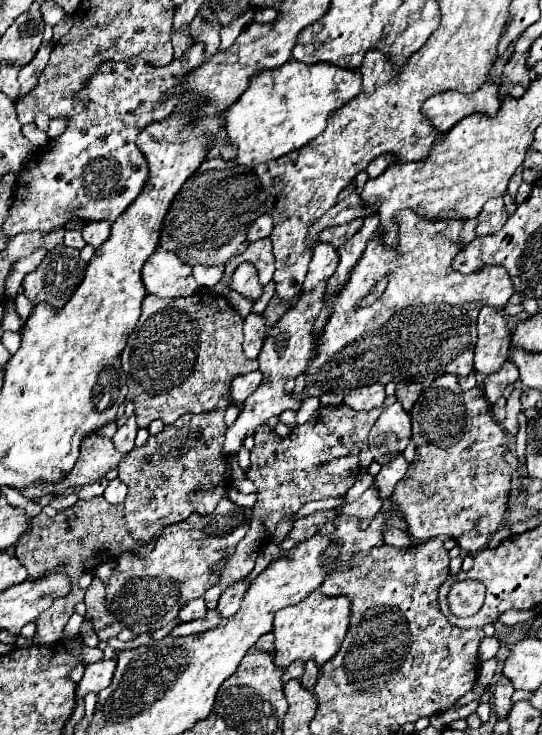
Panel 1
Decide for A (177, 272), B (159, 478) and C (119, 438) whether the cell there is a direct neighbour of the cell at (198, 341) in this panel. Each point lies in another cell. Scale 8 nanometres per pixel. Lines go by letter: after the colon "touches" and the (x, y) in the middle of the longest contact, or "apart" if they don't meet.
A: touches (173, 298)
B: touches (196, 413)
C: touches (136, 421)

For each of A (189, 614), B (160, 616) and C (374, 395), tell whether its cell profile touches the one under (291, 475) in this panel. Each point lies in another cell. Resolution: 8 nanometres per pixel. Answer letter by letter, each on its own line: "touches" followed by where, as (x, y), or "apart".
A: touches (204, 603)
B: touches (230, 555)
C: touches (364, 409)

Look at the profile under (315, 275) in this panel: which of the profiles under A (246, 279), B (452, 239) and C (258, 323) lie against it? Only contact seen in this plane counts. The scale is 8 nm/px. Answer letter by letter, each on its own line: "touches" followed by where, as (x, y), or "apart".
A: apart
B: touches (315, 286)
C: apart

